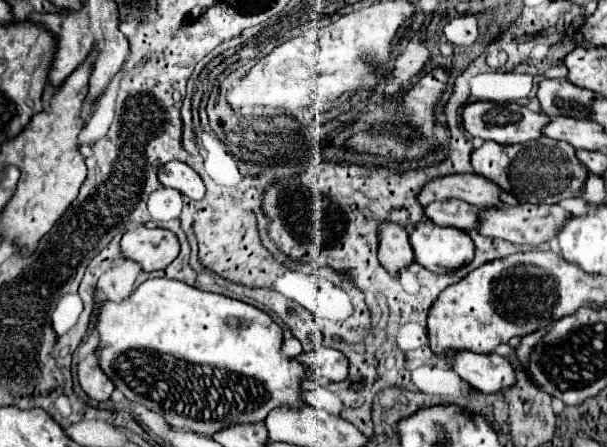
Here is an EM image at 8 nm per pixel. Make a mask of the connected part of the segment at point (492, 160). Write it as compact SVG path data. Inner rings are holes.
M545 135L523 145L495 145L493 141L485 141L479 149L473 149L471 165L475 173L511 193L519 203L559 203L561 199L581 195L581 163L575 157L575 149L565 141L553 141Z

